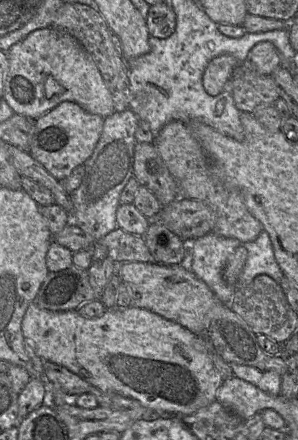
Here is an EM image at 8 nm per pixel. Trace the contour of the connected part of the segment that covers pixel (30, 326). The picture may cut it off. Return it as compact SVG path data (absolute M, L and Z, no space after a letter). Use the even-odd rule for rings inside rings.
M33 301L30 303L24 314L21 323L21 330L24 338L31 343L36 354L42 360L50 361L52 363L64 366L95 388L103 392L116 393L124 397L135 399L142 406L157 413L163 413L172 416L190 415L200 408L203 408L214 402L216 400L217 391L224 381L213 364L212 353L214 349L206 336L196 335L174 321L165 319L162 316L147 309L134 307L132 305L126 308L106 309L104 314L100 317L86 318L81 316L77 310L50 311L40 308L36 302Z

